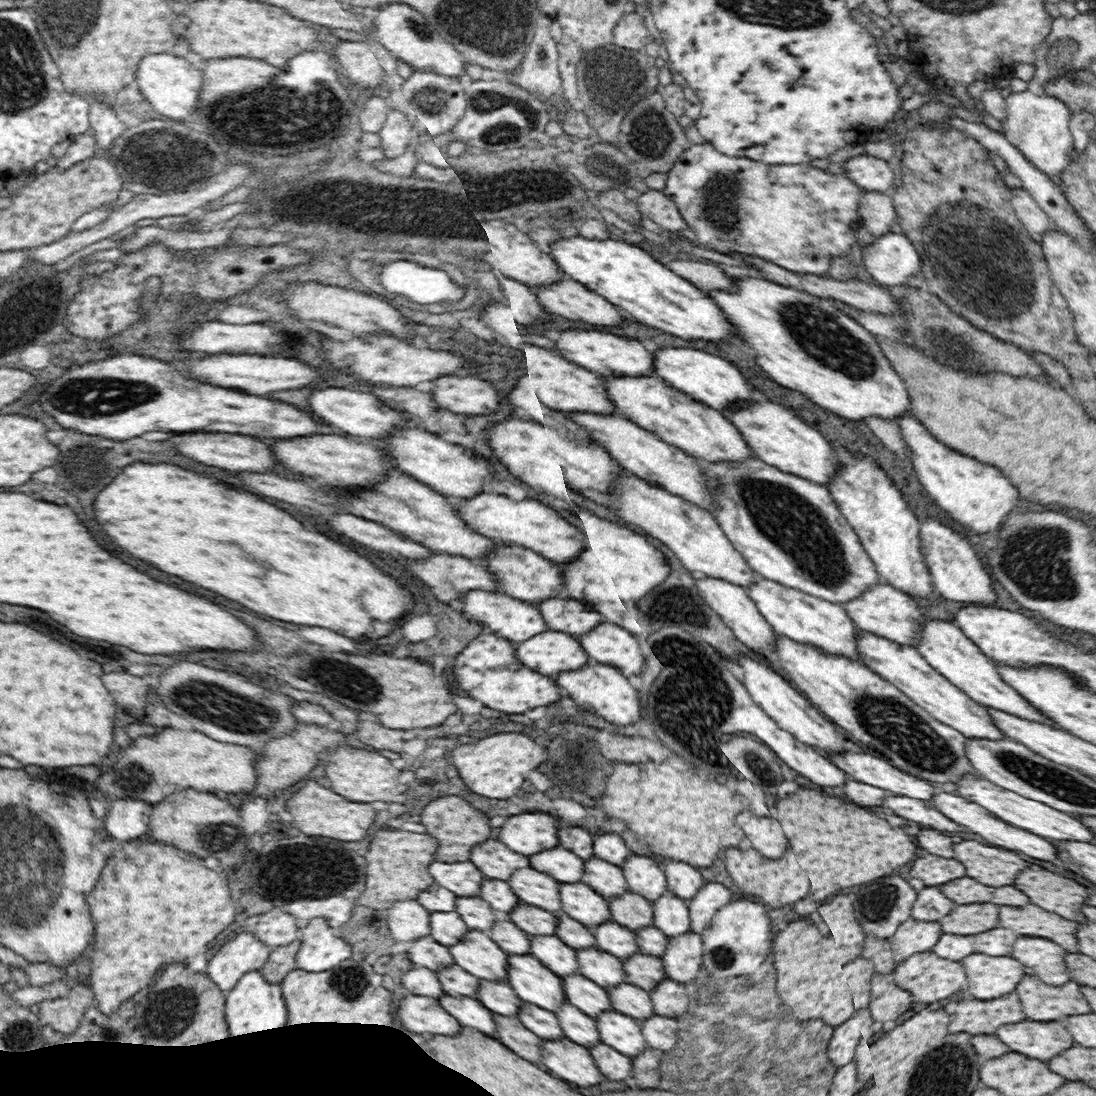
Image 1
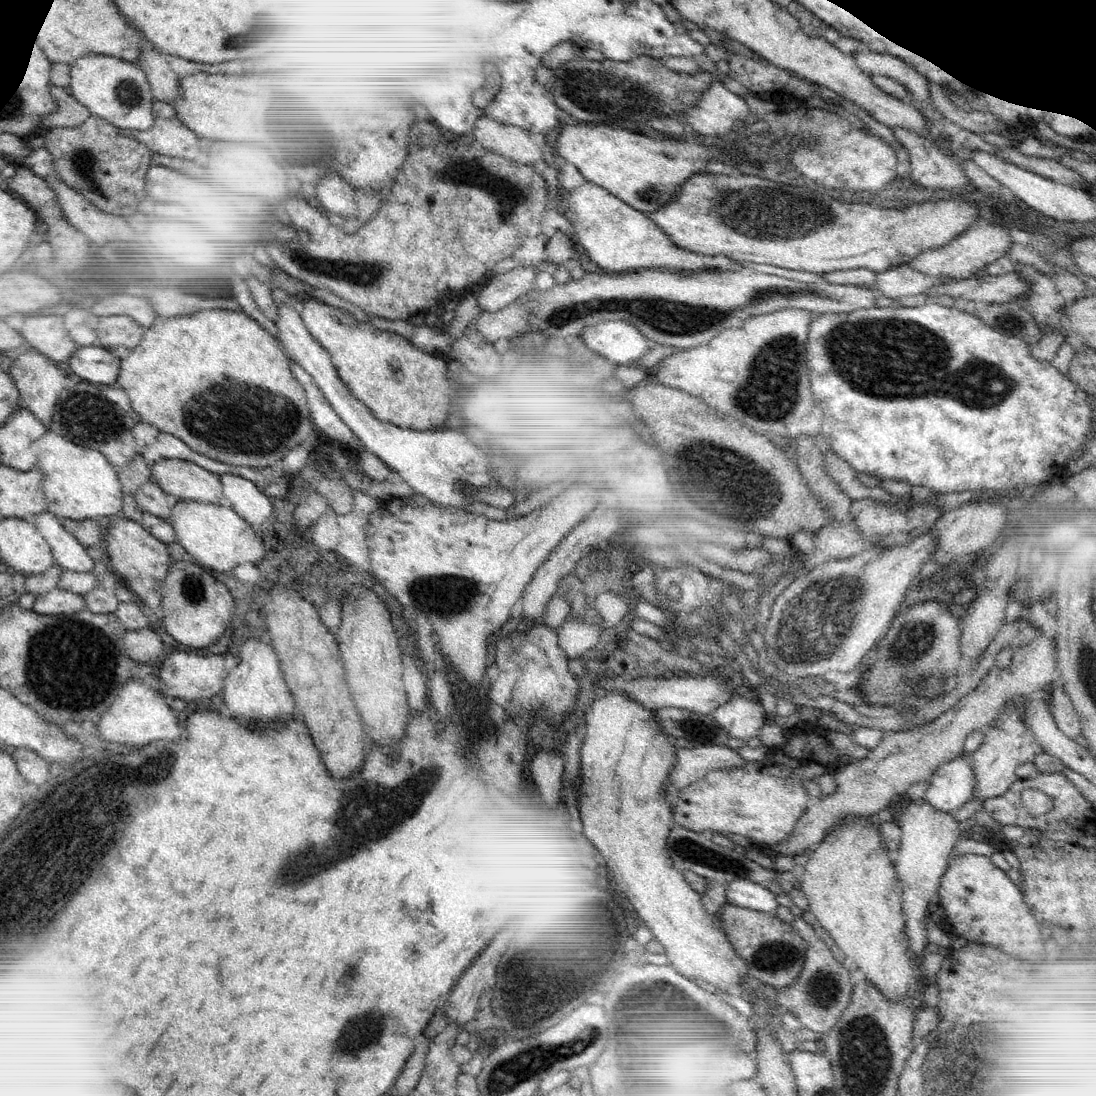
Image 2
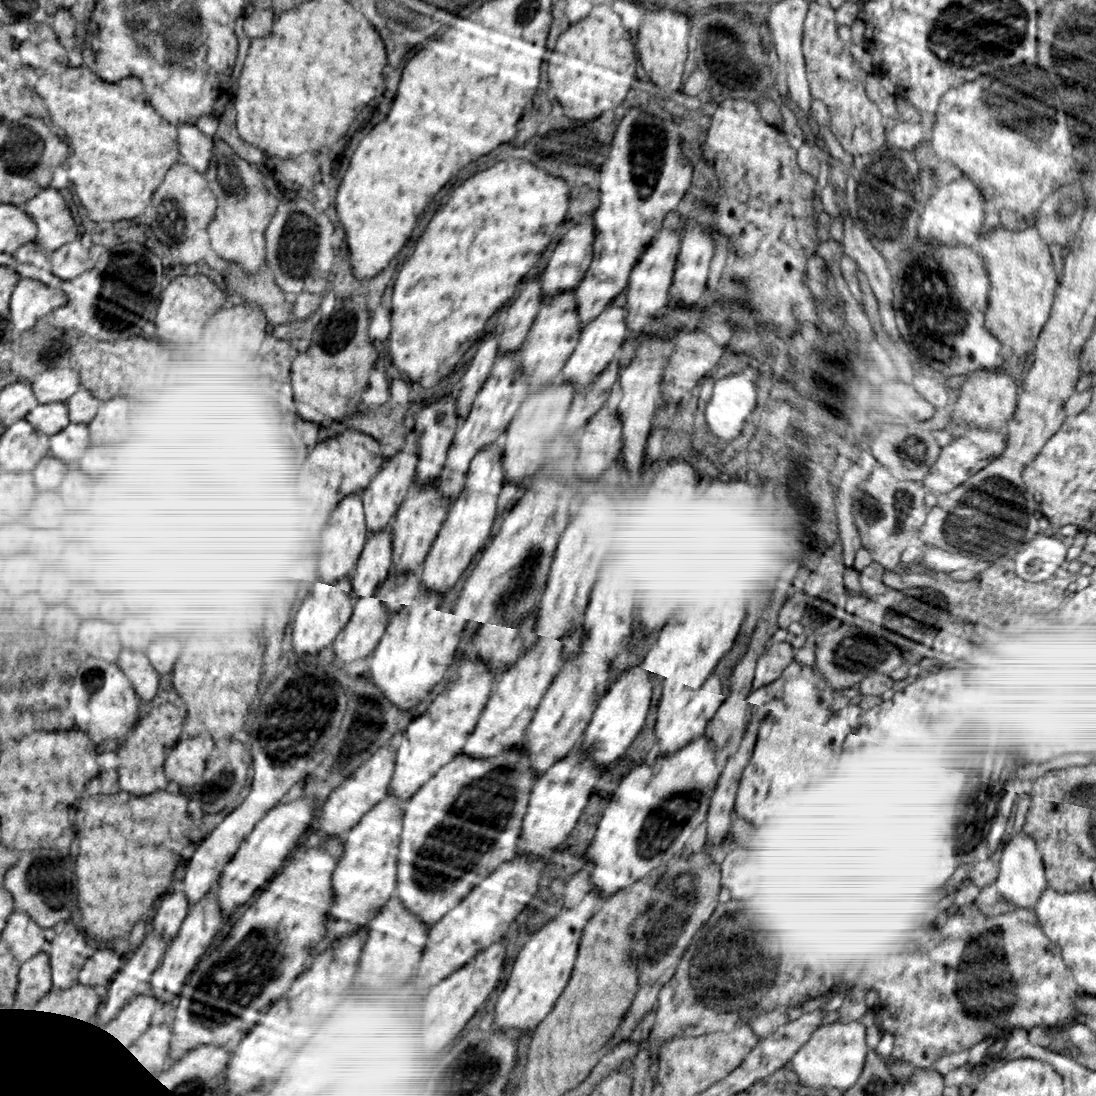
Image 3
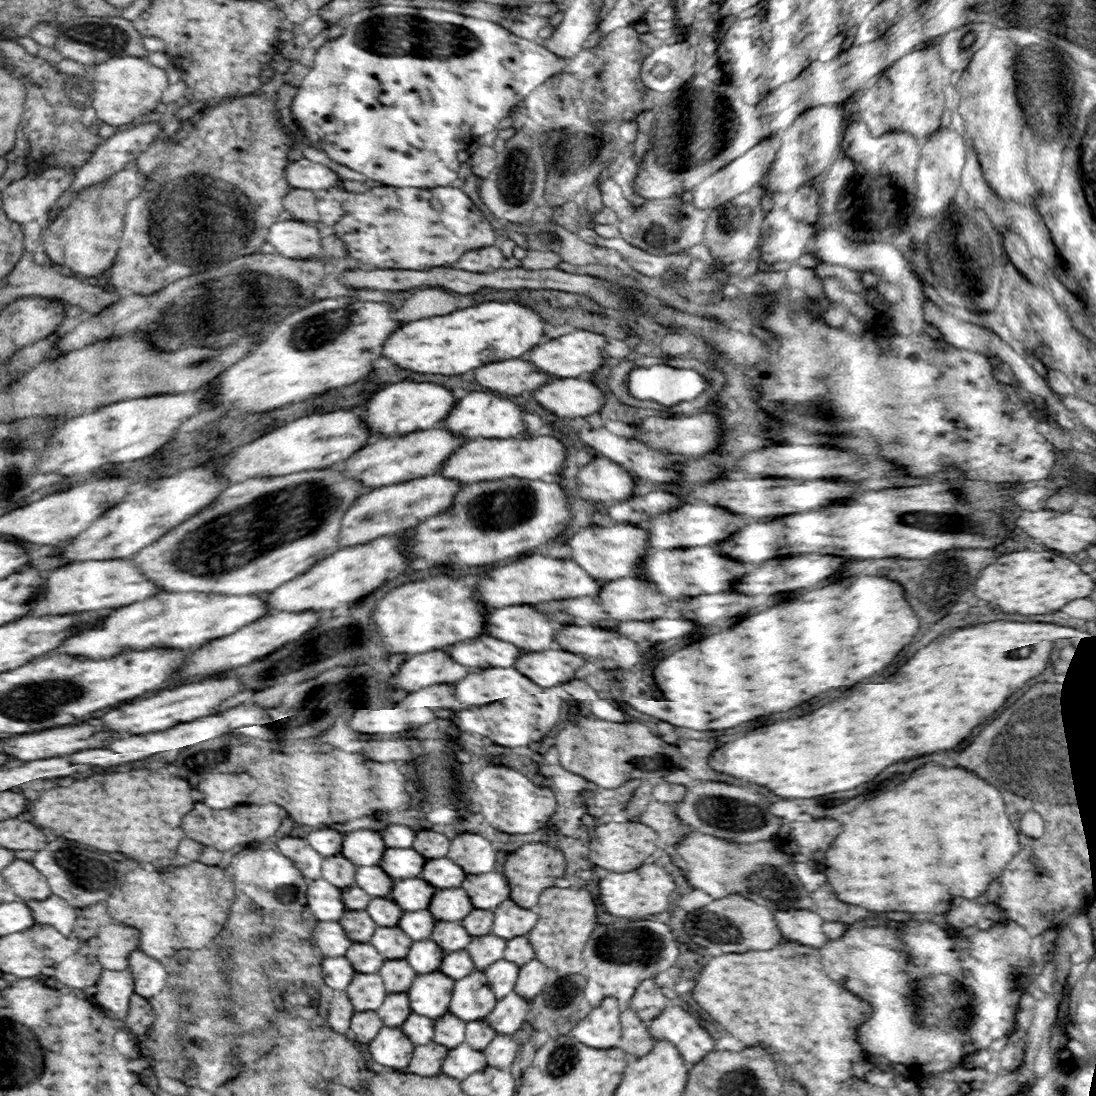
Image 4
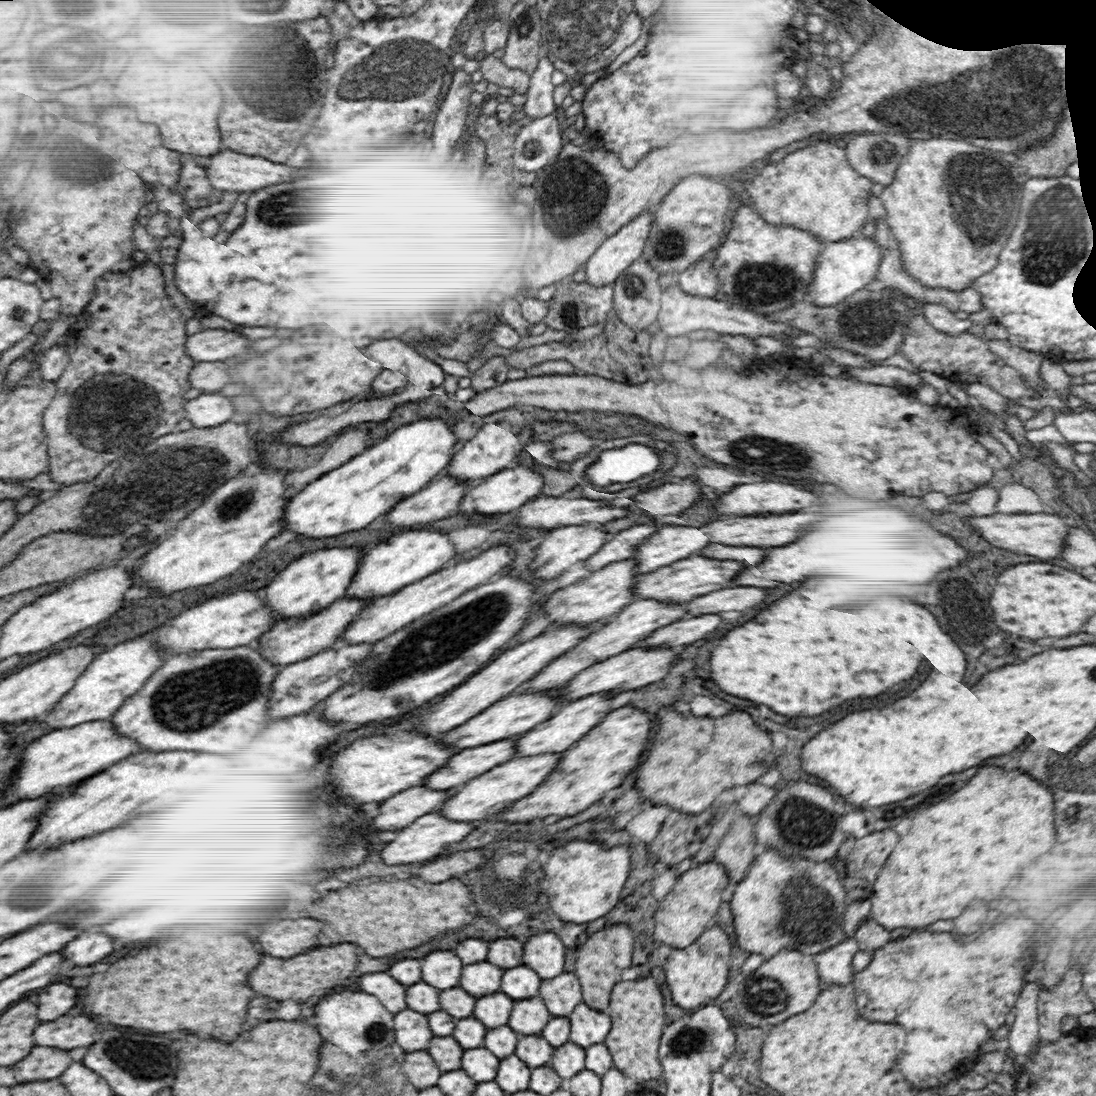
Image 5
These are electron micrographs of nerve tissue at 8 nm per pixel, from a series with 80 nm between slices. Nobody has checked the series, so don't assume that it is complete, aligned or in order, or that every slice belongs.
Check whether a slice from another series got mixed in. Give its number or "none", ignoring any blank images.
2

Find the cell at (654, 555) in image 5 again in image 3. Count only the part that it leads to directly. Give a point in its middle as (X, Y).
(601, 338)

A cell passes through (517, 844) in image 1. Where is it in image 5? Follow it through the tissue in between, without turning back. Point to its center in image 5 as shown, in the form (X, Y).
(545, 954)

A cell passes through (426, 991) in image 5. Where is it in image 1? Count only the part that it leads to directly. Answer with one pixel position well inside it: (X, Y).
(671, 916)

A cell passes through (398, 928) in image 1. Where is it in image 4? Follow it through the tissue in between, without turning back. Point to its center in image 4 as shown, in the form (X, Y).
(531, 978)

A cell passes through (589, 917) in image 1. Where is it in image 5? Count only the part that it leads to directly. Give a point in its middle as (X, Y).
(491, 1011)

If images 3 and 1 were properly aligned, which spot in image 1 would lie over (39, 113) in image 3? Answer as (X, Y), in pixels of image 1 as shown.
(132, 1002)

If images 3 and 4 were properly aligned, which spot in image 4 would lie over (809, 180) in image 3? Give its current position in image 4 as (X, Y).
(978, 368)

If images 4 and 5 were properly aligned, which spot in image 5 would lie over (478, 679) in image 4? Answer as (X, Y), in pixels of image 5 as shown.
(481, 787)

